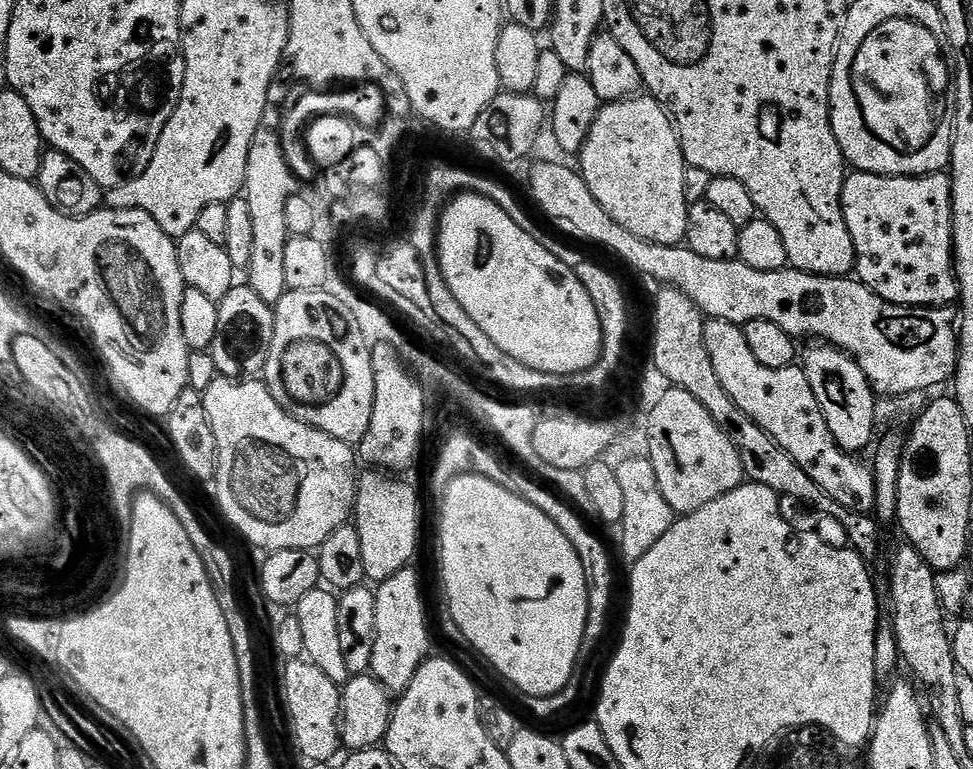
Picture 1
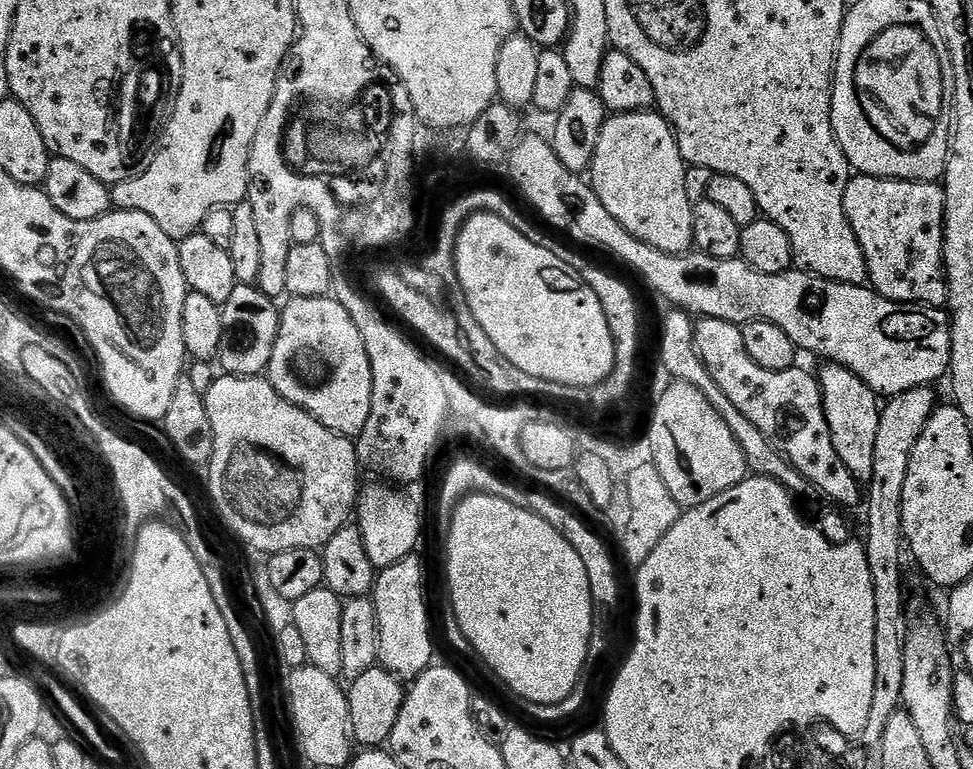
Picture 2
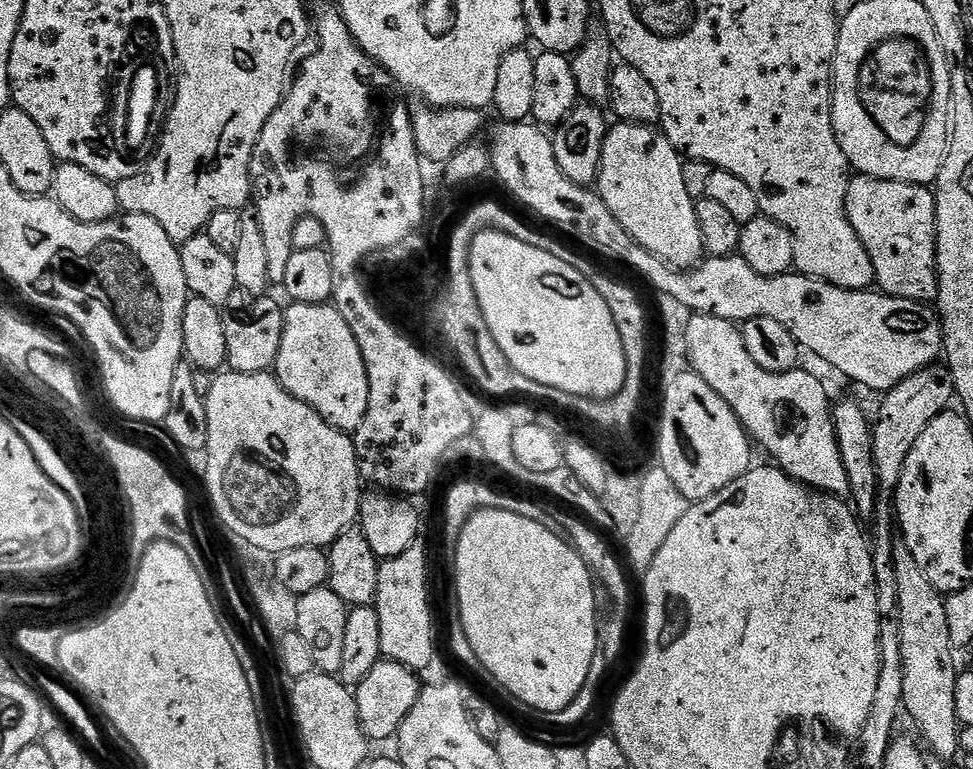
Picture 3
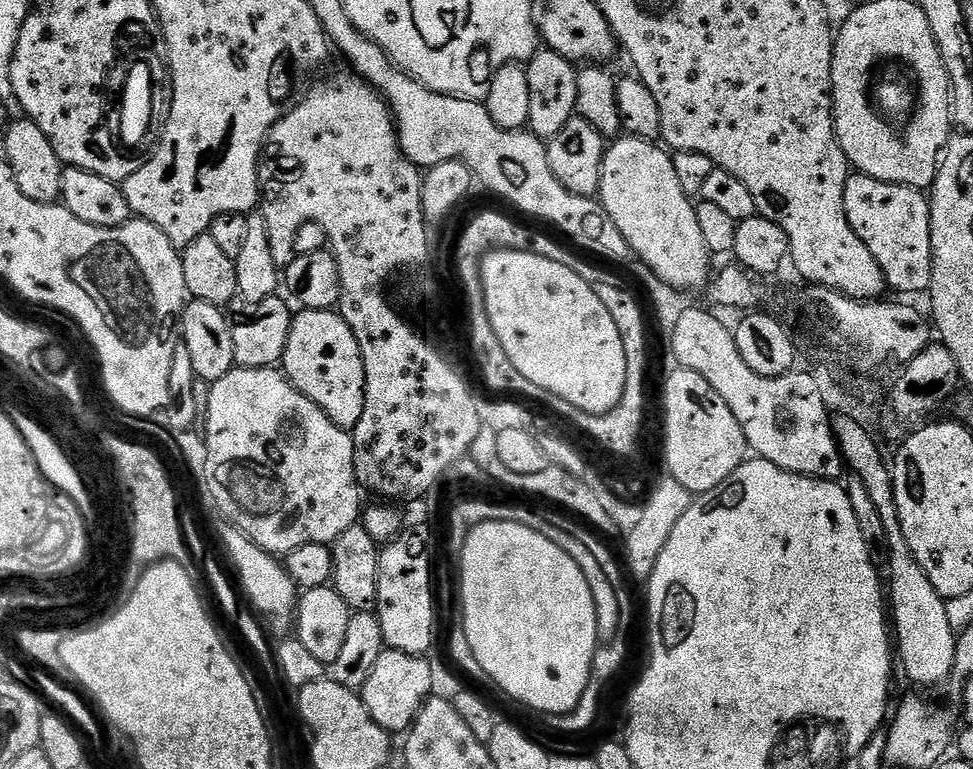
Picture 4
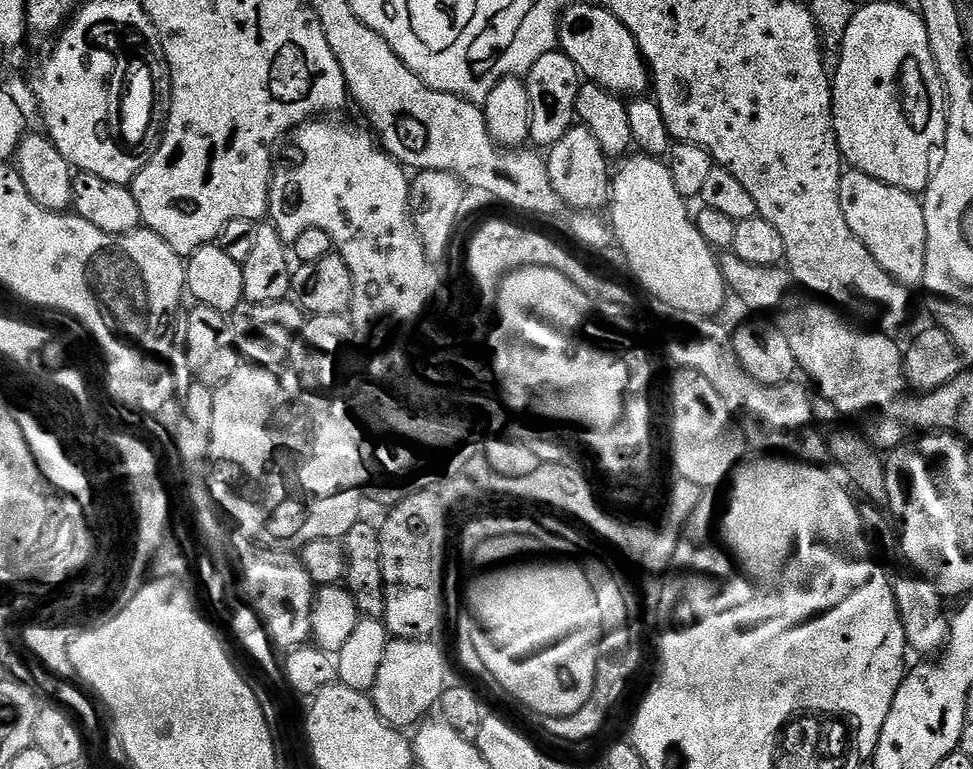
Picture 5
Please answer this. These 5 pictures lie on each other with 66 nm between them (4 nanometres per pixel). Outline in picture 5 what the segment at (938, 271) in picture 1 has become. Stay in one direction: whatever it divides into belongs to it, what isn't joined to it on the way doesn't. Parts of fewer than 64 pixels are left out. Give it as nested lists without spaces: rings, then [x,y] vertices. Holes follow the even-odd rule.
[[[848,170],[840,177],[840,201],[842,214],[846,214],[846,226],[854,230],[858,242],[874,254],[874,262],[895,276],[901,284],[909,286],[923,285],[926,274],[926,218],[923,203],[913,193],[890,186],[878,178],[870,178],[870,174]]]

